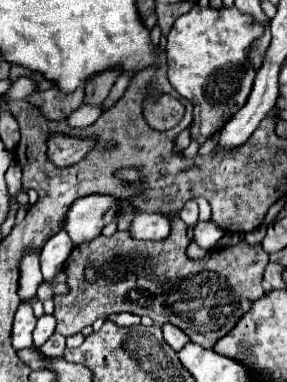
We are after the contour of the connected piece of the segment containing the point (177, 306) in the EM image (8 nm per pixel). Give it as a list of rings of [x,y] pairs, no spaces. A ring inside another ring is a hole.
[[[174,217],[170,225],[170,235],[162,241],[136,241],[128,231],[116,231],[112,237],[98,235],[86,245],[76,247],[64,263],[68,293],[54,297],[56,331],[68,337],[100,317],[132,313],[148,315],[158,325],[174,323],[192,343],[212,349],[238,323],[242,313],[264,295],[262,271],[268,263],[268,253],[262,247],[240,241],[230,247],[218,247],[200,261],[194,261],[186,257],[186,223]],[[88,265],[94,267],[96,281],[86,281],[84,267]]]

